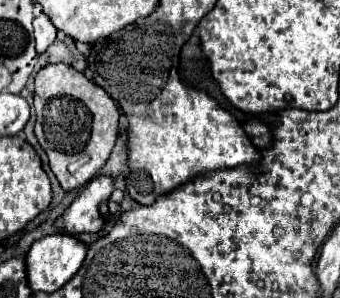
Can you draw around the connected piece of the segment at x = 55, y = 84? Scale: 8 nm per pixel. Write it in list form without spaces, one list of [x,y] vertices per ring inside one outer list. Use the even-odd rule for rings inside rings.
[[[56,63],[46,65],[36,75],[34,89],[34,109],[36,109],[36,139],[48,155],[48,163],[64,191],[72,191],[82,183],[88,183],[108,161],[110,151],[118,137],[120,111],[116,103],[106,95],[104,89],[96,87],[80,71],[70,65]],[[86,157],[76,173],[68,173],[68,165]]]

